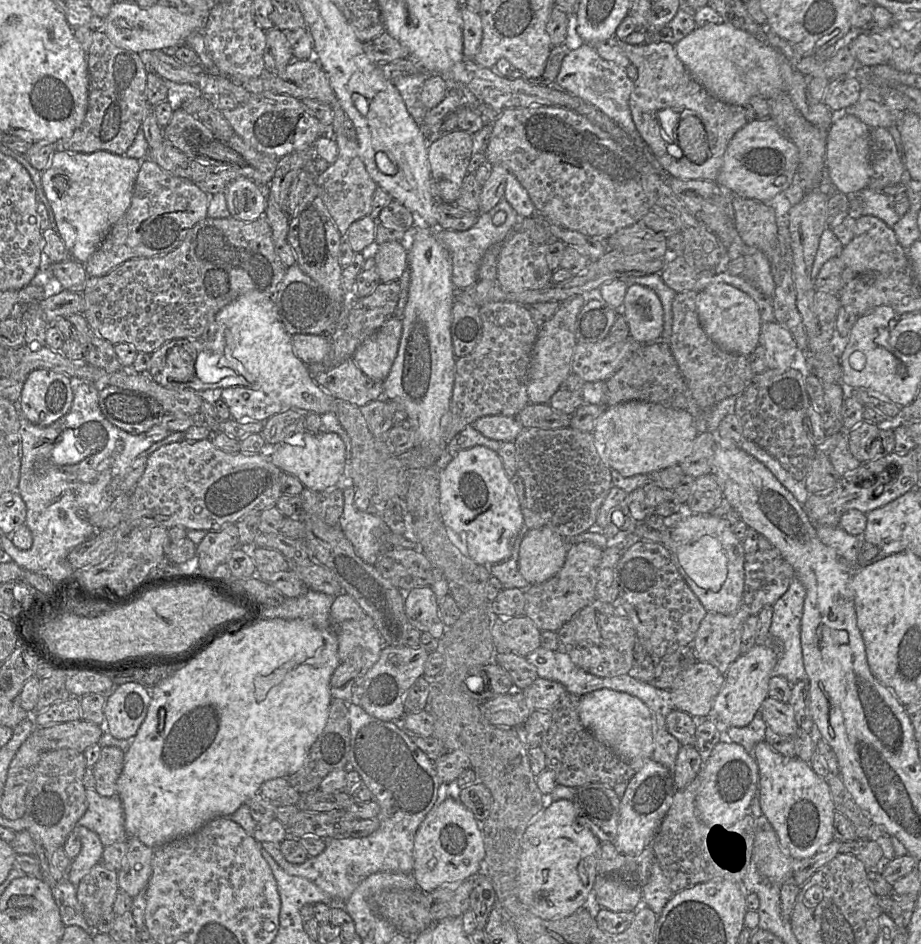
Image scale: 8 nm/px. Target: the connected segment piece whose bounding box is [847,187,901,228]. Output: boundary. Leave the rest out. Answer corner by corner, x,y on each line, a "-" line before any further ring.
867,187
847,196
850,203
848,215
855,219
861,216
875,216
892,228
901,218
894,209
894,196

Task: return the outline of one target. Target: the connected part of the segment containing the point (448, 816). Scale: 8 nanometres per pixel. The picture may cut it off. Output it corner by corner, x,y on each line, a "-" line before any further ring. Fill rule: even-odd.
447,797
441,803
435,803
420,824
414,838
414,867
412,873
416,878
419,889
429,893
443,884
458,883
478,872
481,861
485,856
482,837
483,822
477,821
472,812
458,799

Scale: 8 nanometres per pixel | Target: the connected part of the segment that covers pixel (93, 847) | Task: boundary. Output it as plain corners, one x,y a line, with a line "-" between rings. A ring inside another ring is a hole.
77,824
72,832
80,837
81,849
72,860
70,868
65,873
65,877
77,886
89,870
101,861
104,846
99,836
86,827

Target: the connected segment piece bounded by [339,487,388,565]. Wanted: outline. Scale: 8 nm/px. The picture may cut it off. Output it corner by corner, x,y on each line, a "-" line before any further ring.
354,487
343,490
344,507
339,527
356,554
367,564
374,565
383,551
383,533
388,527
380,516
358,510
354,493

